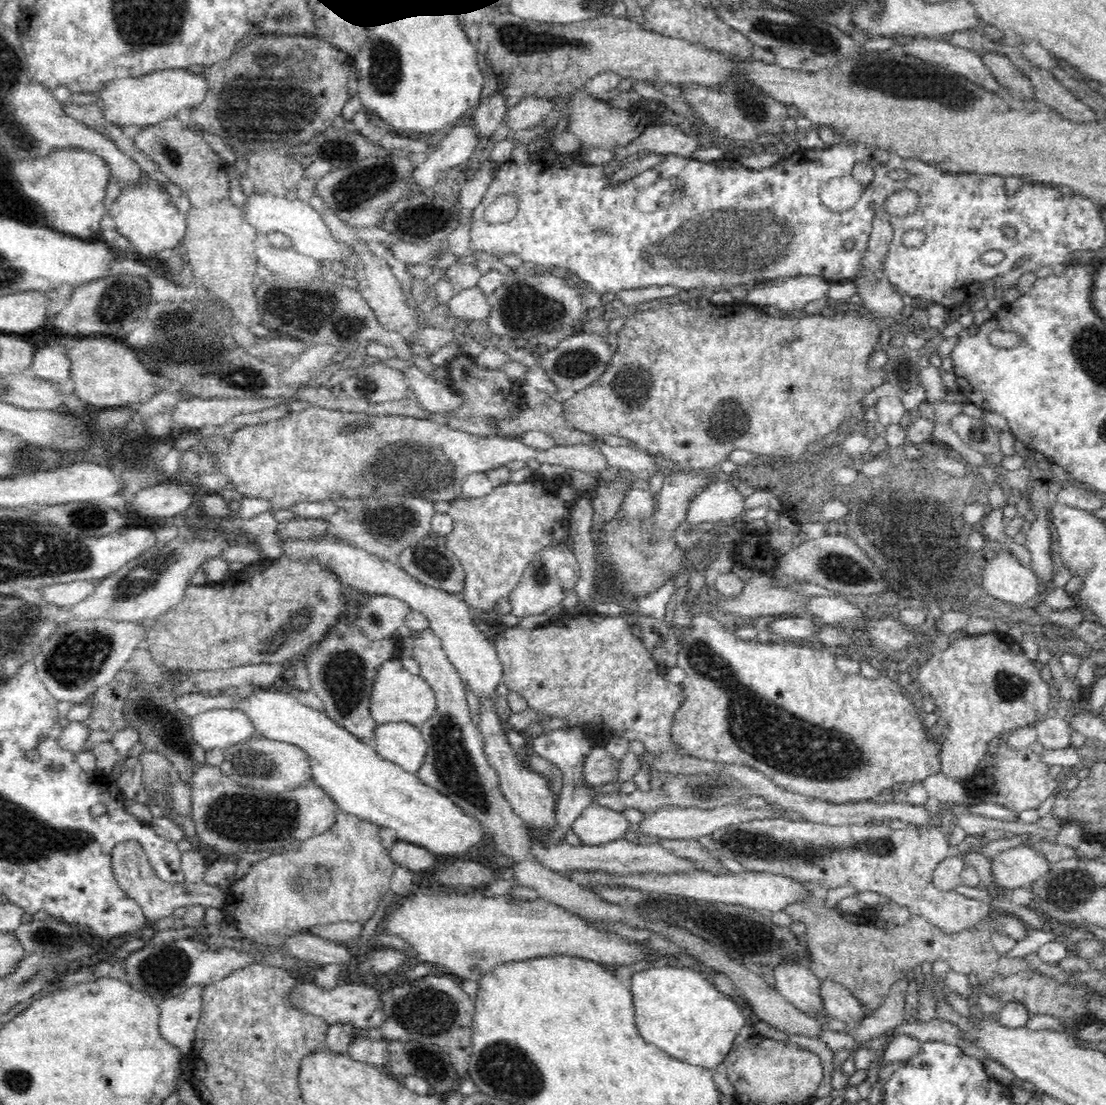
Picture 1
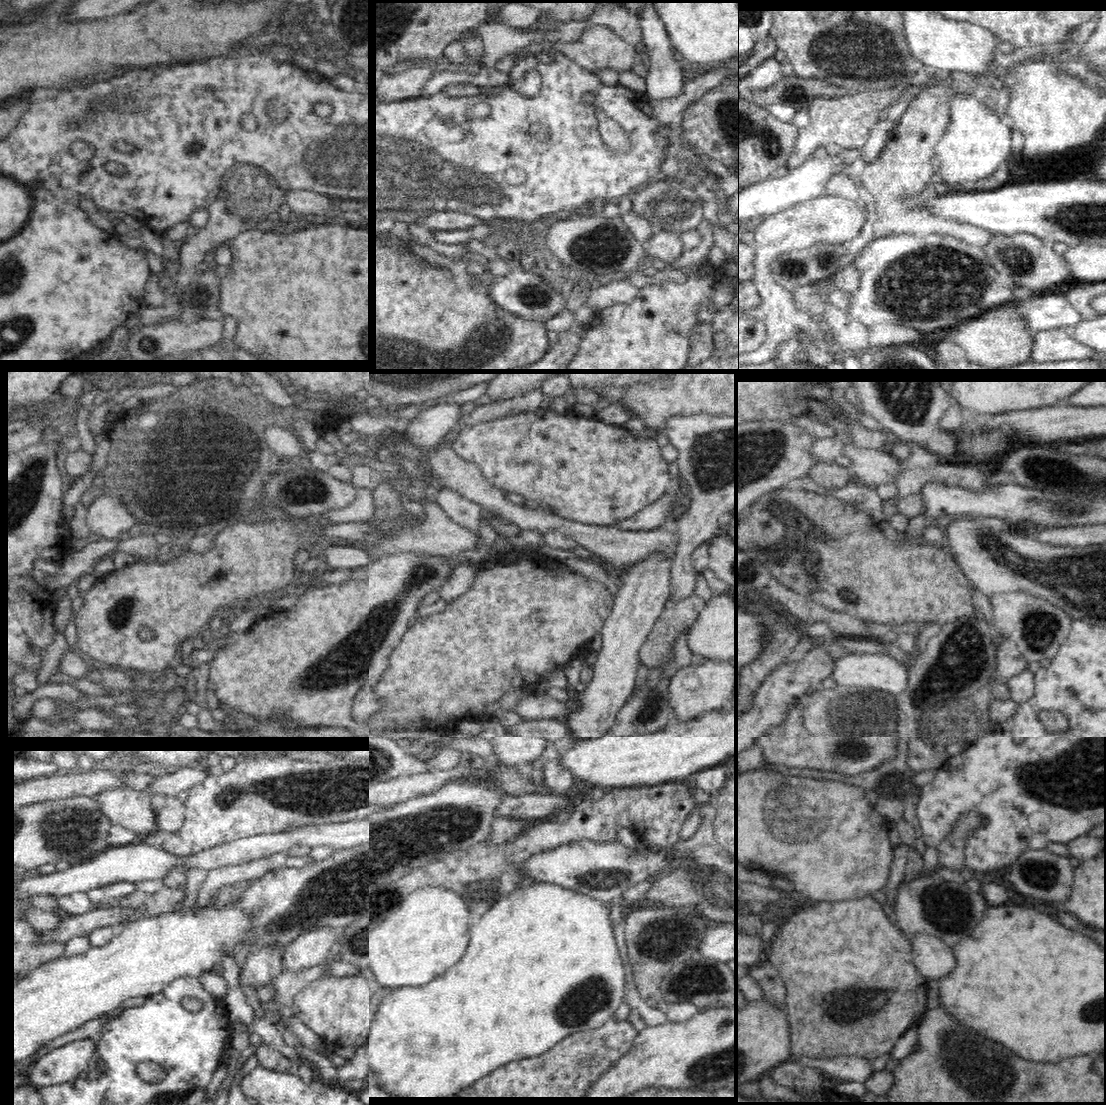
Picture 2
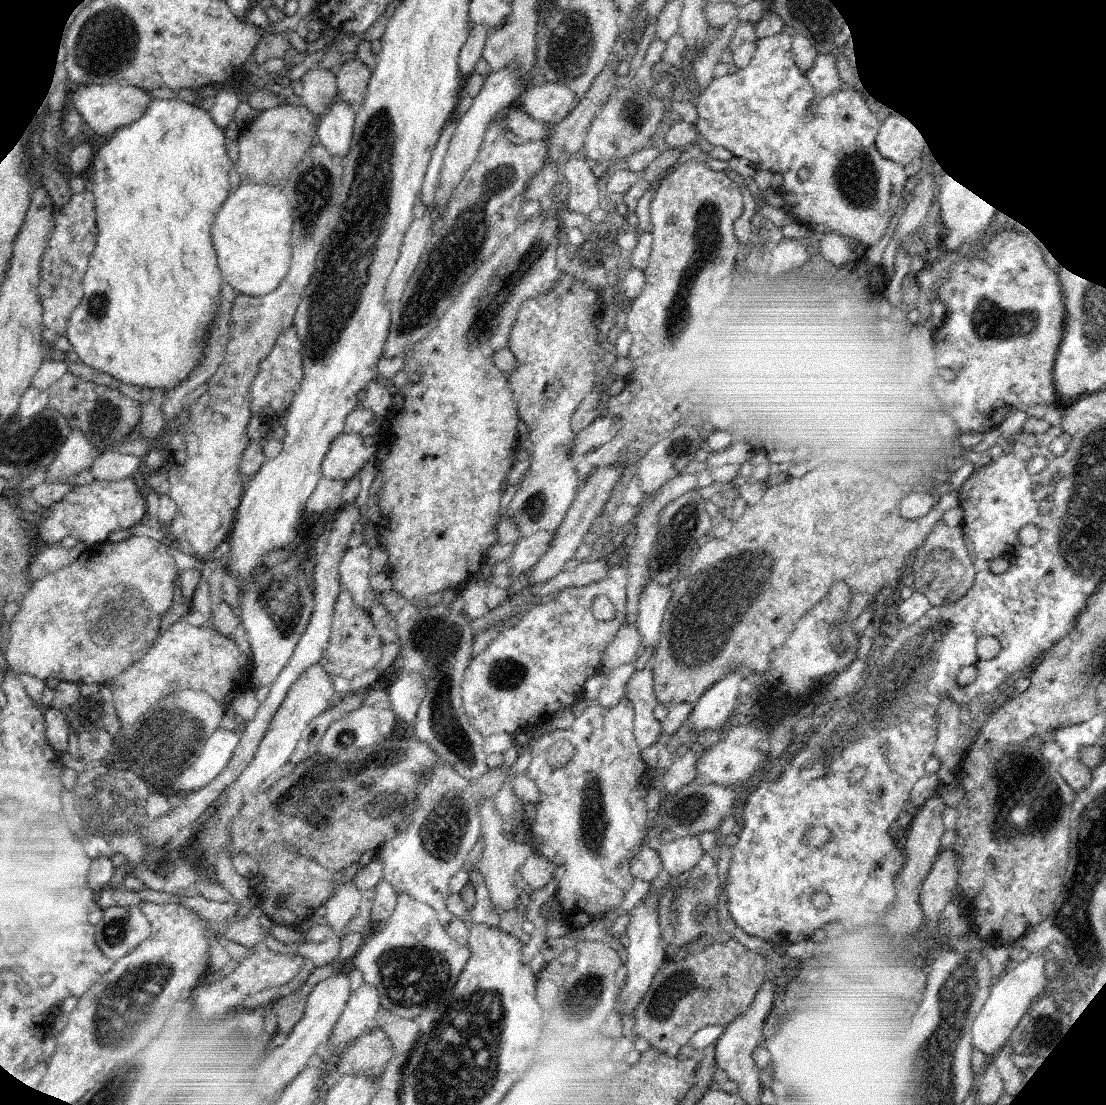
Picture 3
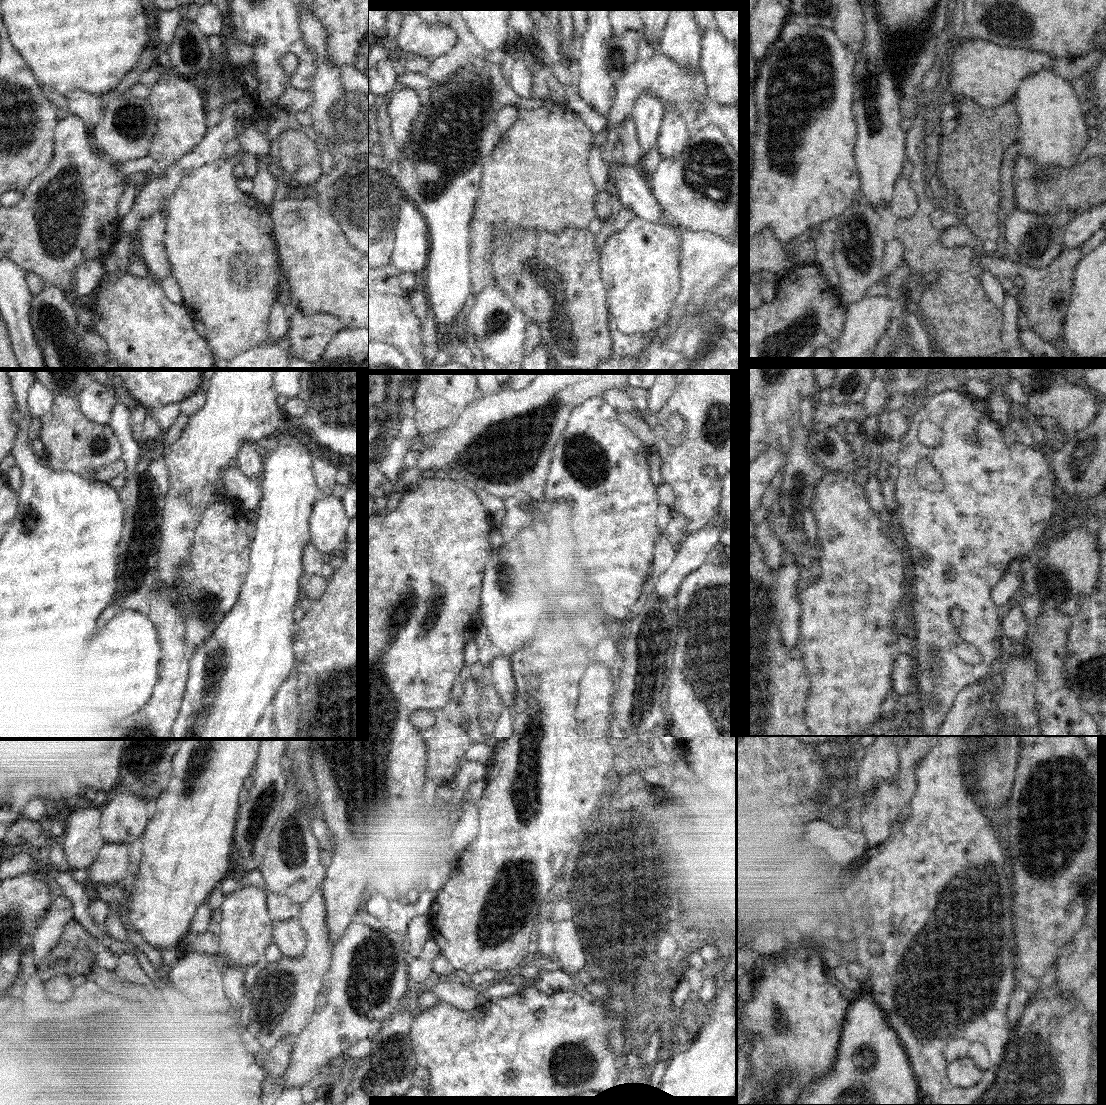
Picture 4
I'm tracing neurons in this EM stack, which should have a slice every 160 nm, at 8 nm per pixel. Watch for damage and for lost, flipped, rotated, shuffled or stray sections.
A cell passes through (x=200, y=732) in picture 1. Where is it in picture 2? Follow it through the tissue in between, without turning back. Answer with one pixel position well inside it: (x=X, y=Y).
(x=885, y=672)

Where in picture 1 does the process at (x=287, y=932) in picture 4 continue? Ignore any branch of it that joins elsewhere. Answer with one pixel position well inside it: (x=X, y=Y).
(x=1016, y=867)

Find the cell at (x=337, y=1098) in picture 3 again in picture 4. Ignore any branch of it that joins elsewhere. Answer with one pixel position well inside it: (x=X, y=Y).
(x=719, y=65)

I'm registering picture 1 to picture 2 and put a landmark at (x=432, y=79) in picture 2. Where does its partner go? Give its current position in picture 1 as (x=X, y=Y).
(x=693, y=144)

